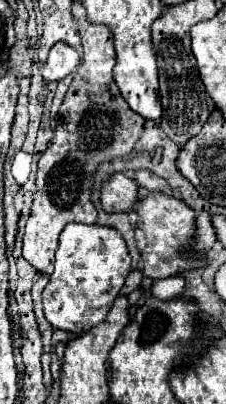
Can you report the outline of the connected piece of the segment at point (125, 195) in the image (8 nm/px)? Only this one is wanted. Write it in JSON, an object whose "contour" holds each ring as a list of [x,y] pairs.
{"contour":[[[115,174],[101,188],[101,206],[105,212],[131,212],[139,202],[141,188],[127,174]]]}

